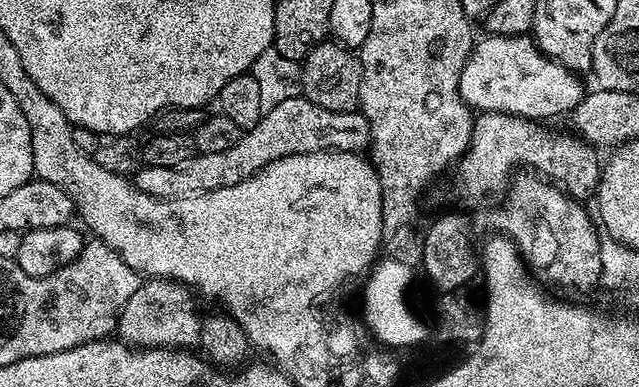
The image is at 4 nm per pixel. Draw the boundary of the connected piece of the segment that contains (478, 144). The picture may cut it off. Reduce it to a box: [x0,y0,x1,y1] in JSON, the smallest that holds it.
[456,111,603,201]

